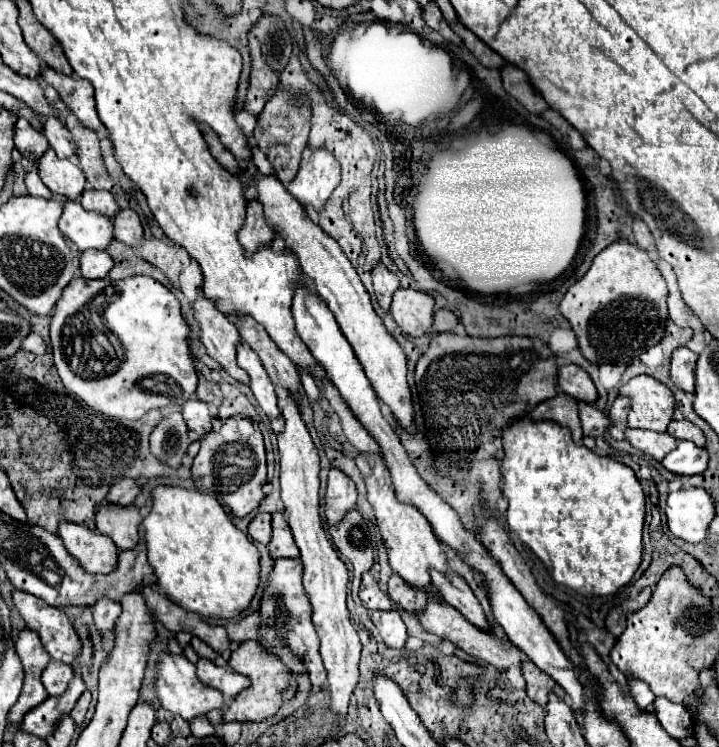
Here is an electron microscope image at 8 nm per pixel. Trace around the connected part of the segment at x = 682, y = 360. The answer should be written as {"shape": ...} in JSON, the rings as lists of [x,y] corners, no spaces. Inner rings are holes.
{"shape":[[[678,347],[672,353],[672,367],[670,367],[670,379],[676,387],[684,391],[694,391],[694,367],[696,367],[698,355],[690,351],[688,347]]]}

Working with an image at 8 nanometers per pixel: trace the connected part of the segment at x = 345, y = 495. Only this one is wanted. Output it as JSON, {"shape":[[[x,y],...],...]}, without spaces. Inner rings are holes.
{"shape":[[[330,469],[326,495],[324,495],[324,515],[328,525],[334,525],[342,519],[346,511],[350,511],[356,503],[356,487],[348,475],[340,469]]]}

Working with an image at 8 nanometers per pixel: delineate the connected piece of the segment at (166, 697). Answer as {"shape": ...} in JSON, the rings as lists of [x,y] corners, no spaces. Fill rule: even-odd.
{"shape":[[[162,651],[160,659],[156,663],[154,693],[156,693],[160,705],[166,711],[172,711],[174,715],[184,717],[186,721],[190,721],[196,715],[206,715],[212,709],[220,709],[222,703],[224,703],[224,697],[220,695],[220,691],[216,691],[212,687],[204,687],[196,679],[196,667],[194,667],[194,663],[190,663],[184,655],[172,655],[168,651]]]}

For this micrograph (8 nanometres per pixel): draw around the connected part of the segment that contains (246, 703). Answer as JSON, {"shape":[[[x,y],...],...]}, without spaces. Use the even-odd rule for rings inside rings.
{"shape":[[[248,641],[248,643],[242,643],[228,659],[228,665],[232,671],[240,673],[240,675],[246,675],[250,679],[250,687],[242,689],[234,701],[228,705],[228,709],[224,709],[222,713],[222,723],[228,723],[228,721],[262,721],[270,715],[274,715],[278,711],[278,707],[292,699],[292,695],[296,693],[296,681],[292,679],[290,671],[274,657],[274,655],[268,655],[256,641]]]}

